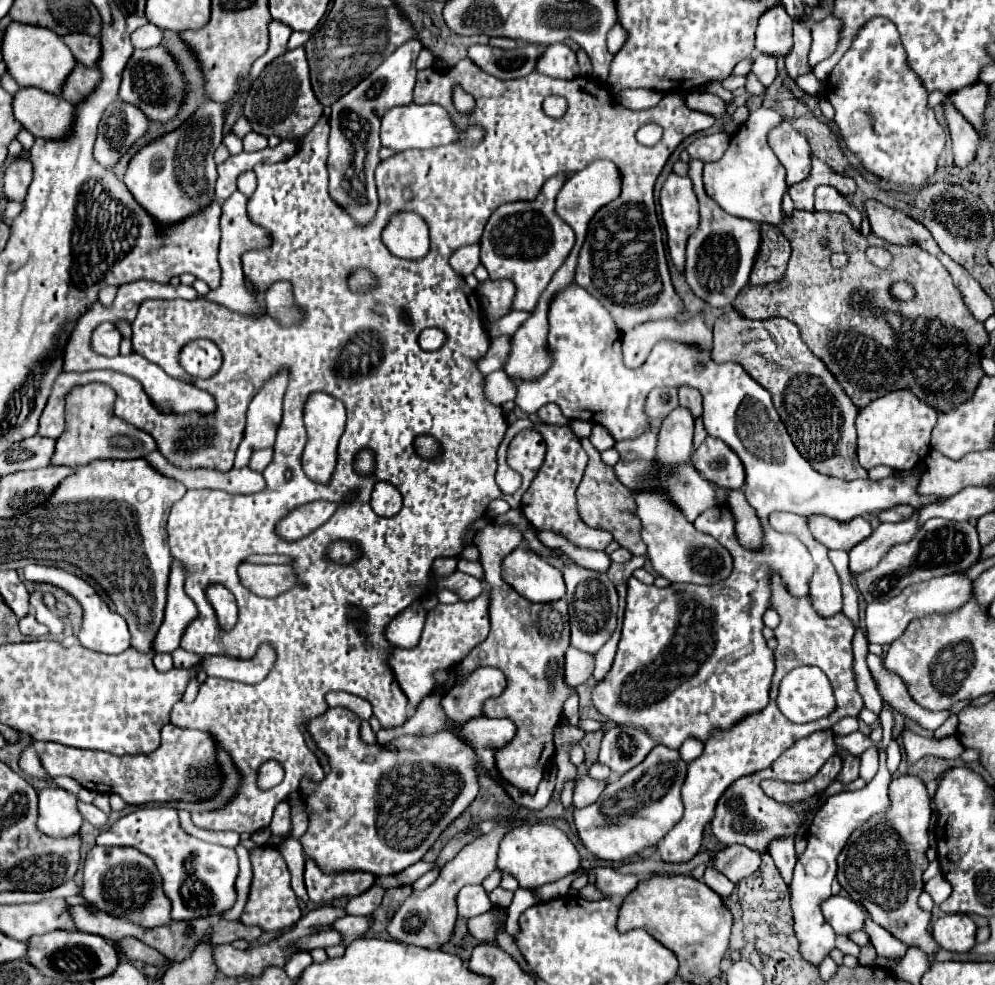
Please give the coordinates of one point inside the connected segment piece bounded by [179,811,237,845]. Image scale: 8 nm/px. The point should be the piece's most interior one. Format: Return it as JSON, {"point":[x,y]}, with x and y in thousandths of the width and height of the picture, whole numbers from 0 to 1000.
{"point":[221,850]}

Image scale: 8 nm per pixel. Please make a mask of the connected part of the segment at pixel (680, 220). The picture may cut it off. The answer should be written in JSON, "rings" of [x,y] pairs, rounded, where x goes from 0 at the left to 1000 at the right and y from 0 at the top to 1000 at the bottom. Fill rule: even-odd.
{"rings":[[[672,176],[668,182],[664,196],[664,220],[670,235],[670,251],[674,265],[682,277],[688,275],[688,247],[692,239],[701,232],[703,212],[701,200],[696,196],[696,188],[692,180],[684,180]]]}

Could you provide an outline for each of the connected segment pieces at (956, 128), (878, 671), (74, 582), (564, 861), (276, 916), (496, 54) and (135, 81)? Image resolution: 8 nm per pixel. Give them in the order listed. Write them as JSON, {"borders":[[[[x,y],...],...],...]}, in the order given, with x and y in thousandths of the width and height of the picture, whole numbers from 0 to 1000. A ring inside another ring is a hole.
{"borders":[[[[954,101],[948,103],[948,109],[952,117],[952,129],[956,135],[956,143],[958,143],[958,165],[964,172],[974,170],[982,159],[984,137],[978,131],[978,127],[966,115],[962,115],[962,111],[954,105]]],[[[871,665],[871,675],[875,679],[875,685],[881,693],[881,699],[887,708],[887,712],[895,718],[895,722],[906,724],[908,728],[918,730],[920,734],[924,734],[928,740],[940,742],[942,738],[946,738],[950,734],[950,730],[954,728],[954,722],[946,722],[946,724],[938,724],[938,722],[930,722],[926,716],[922,716],[918,712],[918,708],[910,702],[910,695],[906,693],[904,685],[897,685],[897,681],[893,681],[887,673],[887,667],[881,665]]],[[[29,572],[25,578],[25,588],[29,590],[35,590],[35,592],[53,592],[65,600],[69,600],[81,614],[83,614],[83,637],[81,637],[81,643],[79,643],[79,651],[83,657],[87,659],[93,659],[93,661],[99,661],[99,663],[120,663],[120,661],[126,661],[130,657],[130,639],[128,639],[128,632],[122,624],[118,624],[116,620],[112,620],[108,616],[108,612],[104,610],[104,606],[95,600],[95,596],[91,596],[85,588],[81,588],[79,584],[71,582],[71,580],[65,580],[61,576],[55,576],[55,574],[41,574],[41,572]]],[[[550,836],[526,838],[522,842],[512,844],[504,854],[499,868],[499,882],[514,886],[522,894],[524,903],[540,903],[548,896],[578,886],[582,882],[582,866],[564,842]]],[[[260,860],[252,864],[252,876],[254,876],[254,896],[250,907],[250,917],[244,925],[242,935],[246,939],[258,939],[264,945],[286,945],[292,943],[298,933],[303,931],[303,923],[298,917],[298,911],[290,898],[290,884],[282,870],[282,866],[276,860]]],[[[473,46],[469,58],[491,76],[502,80],[520,80],[532,76],[538,70],[544,54],[546,48],[542,46],[522,46],[514,52],[506,52],[493,46]]],[[[154,48],[148,52],[136,52],[124,72],[124,84],[120,98],[128,105],[138,107],[150,121],[168,123],[172,121],[184,103],[184,82],[178,64],[164,48]]]]}

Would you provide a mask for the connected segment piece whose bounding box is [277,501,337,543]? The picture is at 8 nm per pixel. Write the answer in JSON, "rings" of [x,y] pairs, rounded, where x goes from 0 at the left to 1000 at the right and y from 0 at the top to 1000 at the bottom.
{"rings":[[[315,509],[307,511],[298,517],[294,517],[282,531],[278,531],[278,543],[282,543],[284,549],[298,549],[307,543],[315,541],[319,535],[323,535],[339,517],[337,511],[331,509]]]}

